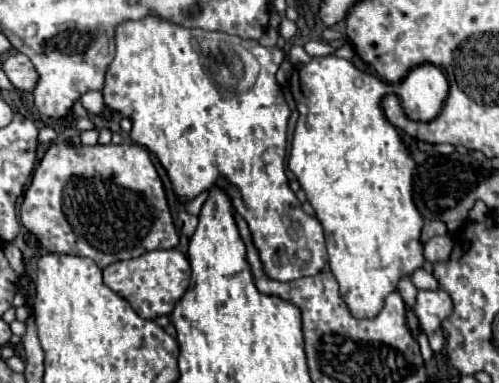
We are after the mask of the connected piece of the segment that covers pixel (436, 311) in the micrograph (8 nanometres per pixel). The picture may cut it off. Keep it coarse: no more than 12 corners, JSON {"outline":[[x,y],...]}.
{"outline":[[444,288],[420,290],[414,312],[434,354],[446,344],[442,320],[452,314]]}

